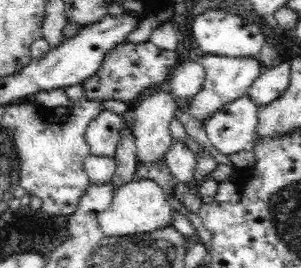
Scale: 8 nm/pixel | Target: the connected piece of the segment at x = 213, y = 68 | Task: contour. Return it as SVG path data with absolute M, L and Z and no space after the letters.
M205 53L199 61L206 69L202 88L190 100L184 102L182 107L193 119L200 121L204 126L205 121L223 105L243 97L264 69L261 62L254 57L219 57Z

